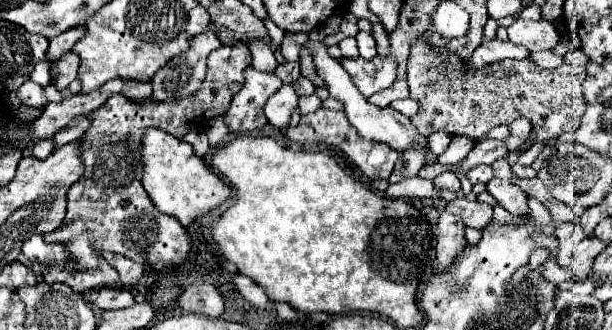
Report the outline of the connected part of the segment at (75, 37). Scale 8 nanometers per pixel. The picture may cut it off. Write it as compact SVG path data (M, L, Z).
M76 26L76 28L70 28L66 32L62 32L60 36L54 36L50 40L50 46L46 50L46 60L50 64L54 64L64 52L72 50L72 46L86 34L86 26Z

